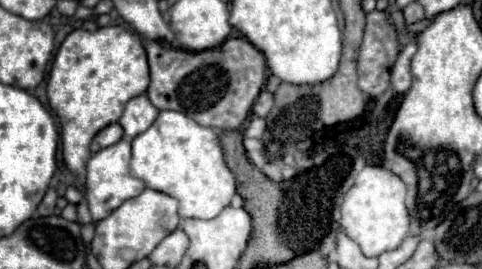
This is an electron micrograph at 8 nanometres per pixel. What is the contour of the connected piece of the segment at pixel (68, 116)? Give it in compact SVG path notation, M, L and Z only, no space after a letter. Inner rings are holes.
M104 26L96 32L74 30L66 36L56 52L46 92L62 126L64 162L80 180L84 180L84 166L90 158L90 142L96 132L118 122L124 104L130 98L144 94L148 82L148 58L138 34L132 34L122 26Z

